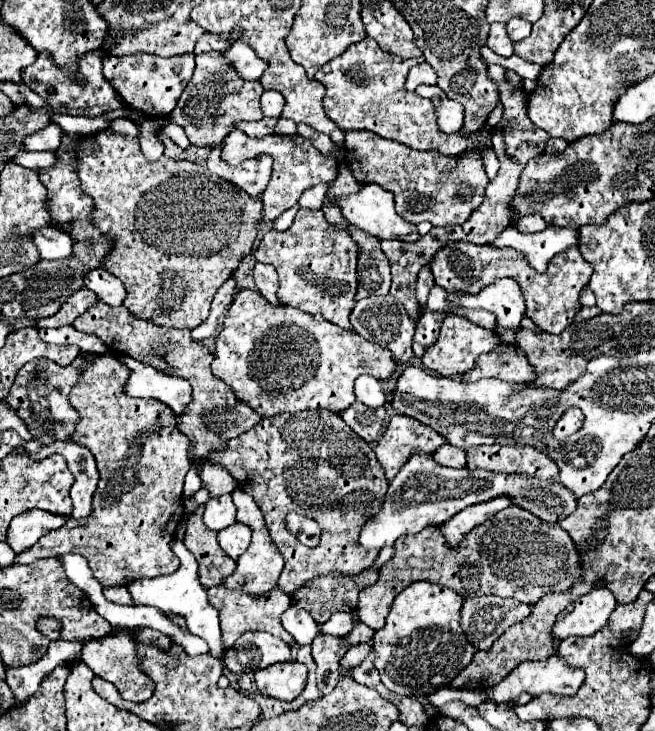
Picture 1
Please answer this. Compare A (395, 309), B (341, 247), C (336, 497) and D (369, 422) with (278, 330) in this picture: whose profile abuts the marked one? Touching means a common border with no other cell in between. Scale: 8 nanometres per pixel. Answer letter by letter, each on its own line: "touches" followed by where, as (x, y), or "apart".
A: touches (377, 345)
B: touches (320, 314)
C: touches (302, 411)
D: touches (348, 407)

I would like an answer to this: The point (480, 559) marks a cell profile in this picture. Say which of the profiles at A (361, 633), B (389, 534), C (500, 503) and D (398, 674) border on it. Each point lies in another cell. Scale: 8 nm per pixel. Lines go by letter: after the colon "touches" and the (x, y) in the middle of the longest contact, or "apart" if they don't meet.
A: touches (366, 624)
B: touches (415, 533)
C: touches (463, 536)
D: touches (410, 585)

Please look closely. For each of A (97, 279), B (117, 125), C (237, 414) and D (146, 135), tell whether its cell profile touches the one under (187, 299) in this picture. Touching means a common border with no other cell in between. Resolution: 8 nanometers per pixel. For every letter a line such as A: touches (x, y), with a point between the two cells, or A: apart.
A: touches (120, 280)
B: touches (121, 134)
C: touches (152, 320)
D: touches (144, 155)

